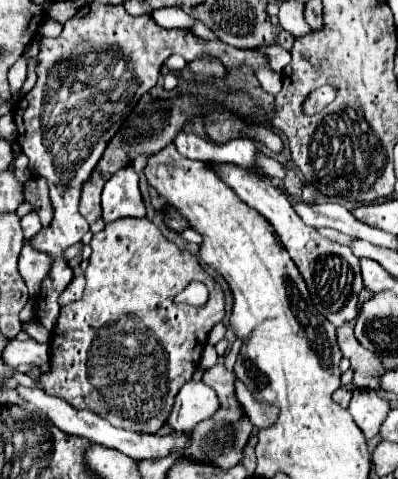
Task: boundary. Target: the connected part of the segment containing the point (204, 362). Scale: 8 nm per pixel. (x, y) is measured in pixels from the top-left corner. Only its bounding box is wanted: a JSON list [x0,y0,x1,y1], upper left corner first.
[200,345,218,369]

